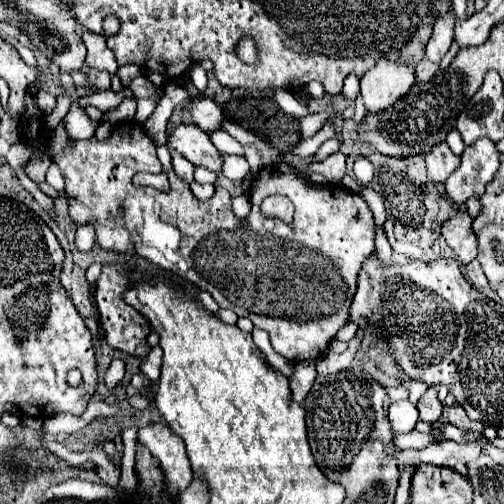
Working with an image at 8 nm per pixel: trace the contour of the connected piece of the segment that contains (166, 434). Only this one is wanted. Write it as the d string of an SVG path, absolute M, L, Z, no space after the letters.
M148 423L144 429L138 431L138 441L146 445L150 453L162 463L168 495L178 497L192 479L190 459L184 441L162 423Z

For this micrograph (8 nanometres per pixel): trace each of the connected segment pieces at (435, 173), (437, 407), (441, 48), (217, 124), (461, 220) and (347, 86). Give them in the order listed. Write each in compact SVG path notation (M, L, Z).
M440 143L426 155L426 173L432 183L444 183L452 171L460 165L460 157L450 151L446 143Z
M428 387L428 391L422 395L422 399L418 403L418 411L420 411L420 419L424 423L434 423L434 421L440 419L442 403L438 401L434 387Z
M448 11L444 17L438 17L436 27L432 31L432 37L426 45L426 57L434 63L440 63L440 59L446 55L446 51L452 45L454 39L454 15L452 11Z
M196 99L196 101L192 101L188 107L190 107L190 111L192 111L194 123L196 123L202 131L214 133L214 131L222 129L224 115L222 115L222 109L220 109L212 99Z
M454 211L454 215L442 225L442 237L464 265L476 259L478 239L472 231L472 219L466 211Z
M352 73L352 75L348 75L346 77L346 81L344 81L344 97L348 99L348 101L354 101L356 99L356 95L360 93L360 87L358 87L358 83L360 83L360 79Z

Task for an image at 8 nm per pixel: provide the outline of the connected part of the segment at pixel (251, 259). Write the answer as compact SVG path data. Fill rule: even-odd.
M128 121L116 125L106 141L98 141L96 137L88 141L74 141L72 147L56 155L52 161L62 169L66 179L66 197L70 203L70 217L78 223L92 223L96 229L96 237L100 247L116 251L116 253L136 253L146 257L146 249L142 245L142 225L144 215L156 213L164 223L178 227L182 233L180 255L188 263L188 271L184 279L194 283L198 289L206 289L212 299L220 307L232 309L238 317L248 317L254 327L264 329L270 335L270 343L276 353L282 357L300 363L308 359L320 359L328 343L334 339L338 329L350 317L350 303L356 293L356 279L364 265L364 261L374 253L374 219L368 203L362 195L346 193L340 187L322 187L316 189L308 183L308 177L298 175L290 165L280 163L274 167L264 167L258 179L252 183L252 211L242 221L232 213L232 203L228 199L228 191L216 187L214 195L208 201L198 201L186 181L180 181L176 173L168 173L170 191L158 191L152 187L136 187L132 185L132 177L138 171L160 173L162 165L156 157L156 145L146 135L144 129L138 129L138 121ZM268 195L286 195L294 201L294 221L288 225L284 221L262 215L260 205Z

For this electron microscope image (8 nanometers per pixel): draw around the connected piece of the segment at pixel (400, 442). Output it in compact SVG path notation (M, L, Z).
M420 431L396 435L394 441L396 441L398 449L424 449L424 447L428 447L432 443L440 443L440 439L434 437L432 433L420 433Z

